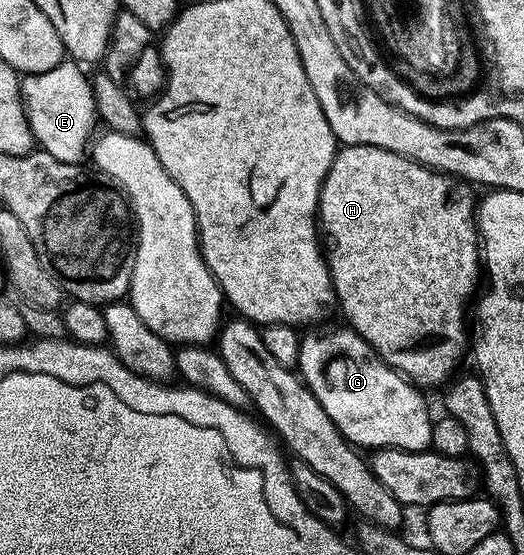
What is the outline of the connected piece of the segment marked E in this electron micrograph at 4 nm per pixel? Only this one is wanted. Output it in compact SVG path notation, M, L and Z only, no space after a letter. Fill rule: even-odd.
M65 60L57 64L57 68L49 68L49 72L26 75L19 84L34 141L40 149L62 163L78 165L83 160L82 157L86 157L95 122L97 126L91 78L83 75L83 70L82 65Z

